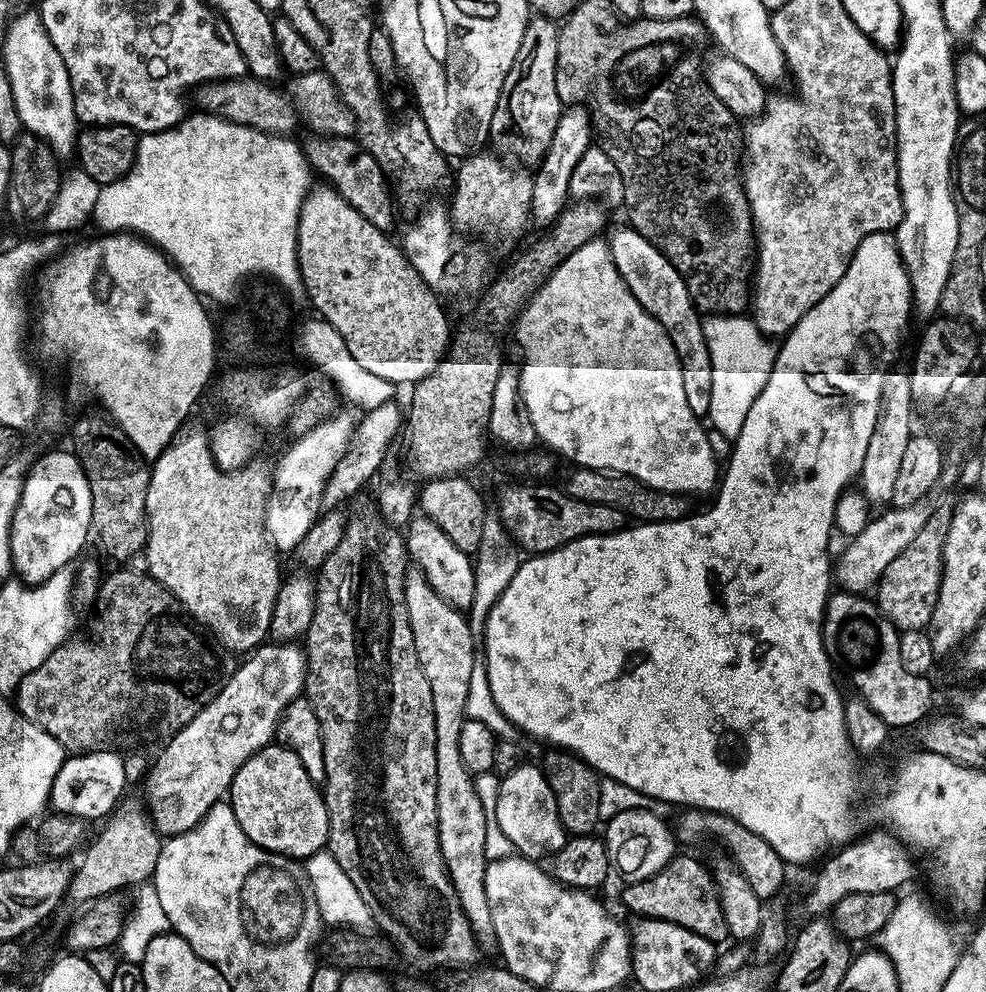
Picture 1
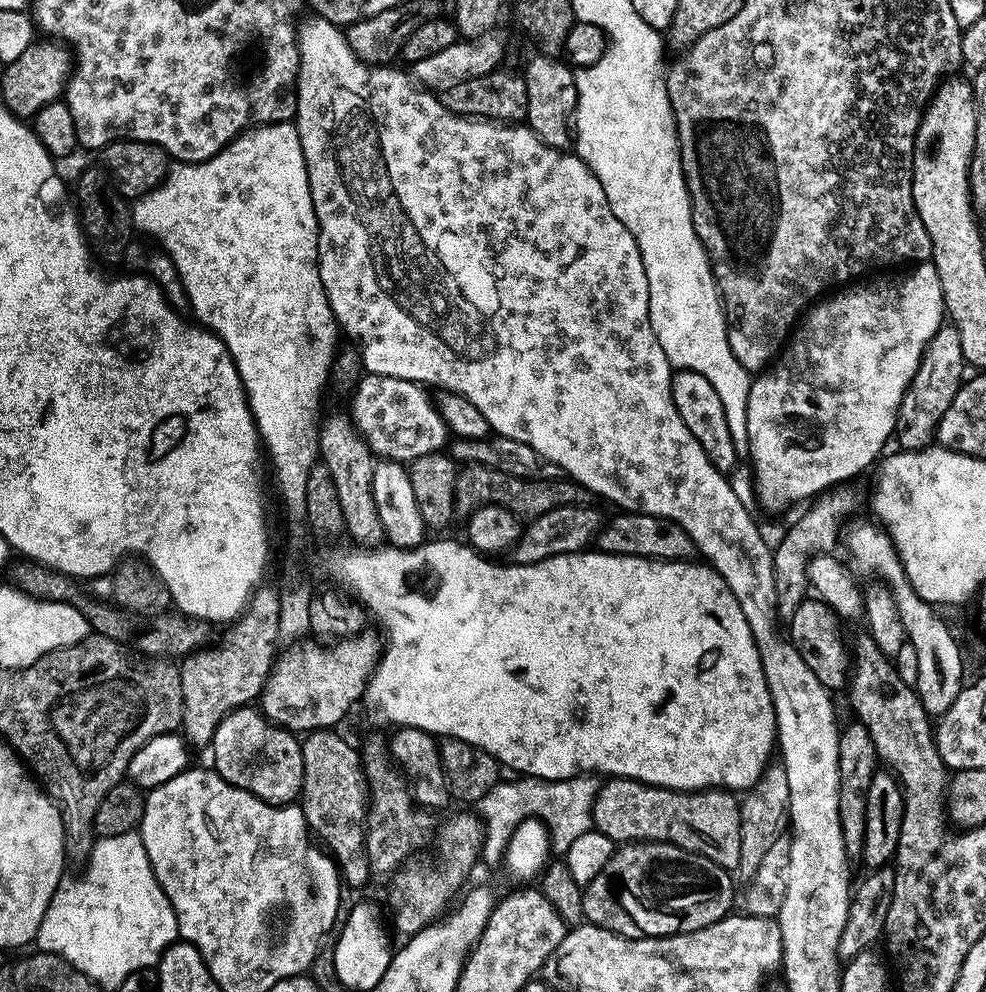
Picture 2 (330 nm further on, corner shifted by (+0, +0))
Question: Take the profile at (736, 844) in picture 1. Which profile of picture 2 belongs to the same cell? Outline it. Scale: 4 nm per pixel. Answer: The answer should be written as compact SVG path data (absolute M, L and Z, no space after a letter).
M608 778L603 781L592 807L592 823L595 831L606 834L614 842L659 842L673 844L687 852L710 858L718 866L736 870L742 854L740 841L740 800L728 790L697 790L681 792L670 788L658 788L641 780Z

